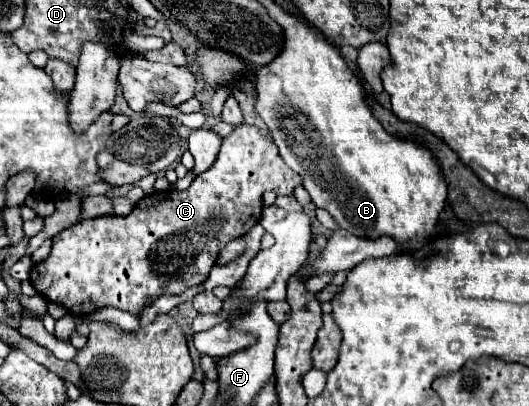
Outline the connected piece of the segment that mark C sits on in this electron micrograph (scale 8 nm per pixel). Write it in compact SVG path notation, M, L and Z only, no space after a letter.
M241 123L233 133L223 137L217 161L211 169L197 175L189 189L165 193L155 191L143 197L127 217L107 215L85 219L61 231L53 237L49 257L43 263L33 265L29 281L41 297L65 307L79 319L101 307L117 307L139 317L143 309L161 295L181 295L183 291L205 283L219 251L231 239L245 235L259 221L263 193L275 191L275 195L291 195L297 185L303 185L303 177L285 165L271 131L263 135L259 127Z

